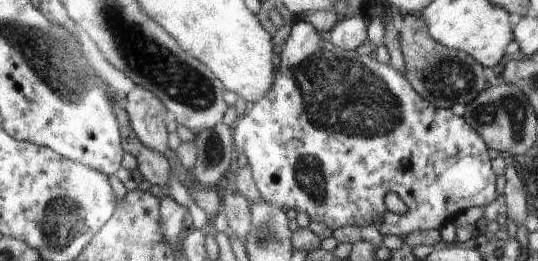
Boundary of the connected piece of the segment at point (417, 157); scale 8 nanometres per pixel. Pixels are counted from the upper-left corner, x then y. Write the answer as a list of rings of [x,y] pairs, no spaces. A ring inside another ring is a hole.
[[[299,18],[291,26],[282,52],[277,56],[275,80],[270,92],[250,105],[247,113],[239,118],[236,128],[233,130],[233,146],[236,153],[246,156],[247,166],[250,166],[256,188],[264,201],[270,202],[278,208],[284,208],[286,211],[292,208],[296,212],[306,212],[312,221],[324,222],[333,231],[336,228],[342,228],[342,226],[377,224],[378,232],[382,236],[399,236],[401,239],[416,230],[432,230],[432,228],[439,230],[446,224],[452,223],[468,208],[485,208],[494,202],[494,198],[498,196],[496,194],[496,176],[490,166],[486,145],[483,137],[471,127],[464,117],[454,115],[451,109],[442,109],[436,107],[434,103],[428,102],[415,90],[407,77],[400,74],[398,70],[394,70],[391,65],[378,62],[373,54],[360,56],[356,51],[342,50],[335,44],[322,40],[318,36],[318,30],[312,24],[308,24],[308,20],[302,18]],[[388,192],[394,192],[400,196],[400,200],[406,206],[404,214],[392,213],[386,208],[384,198]]]

